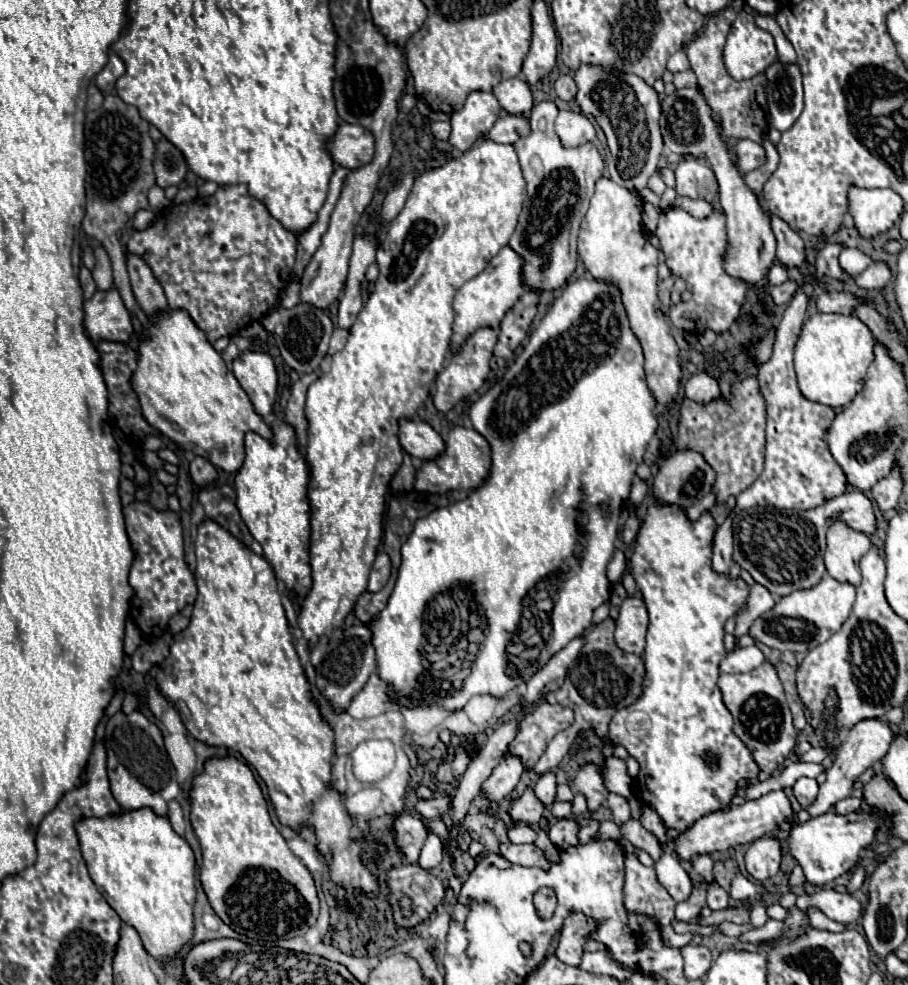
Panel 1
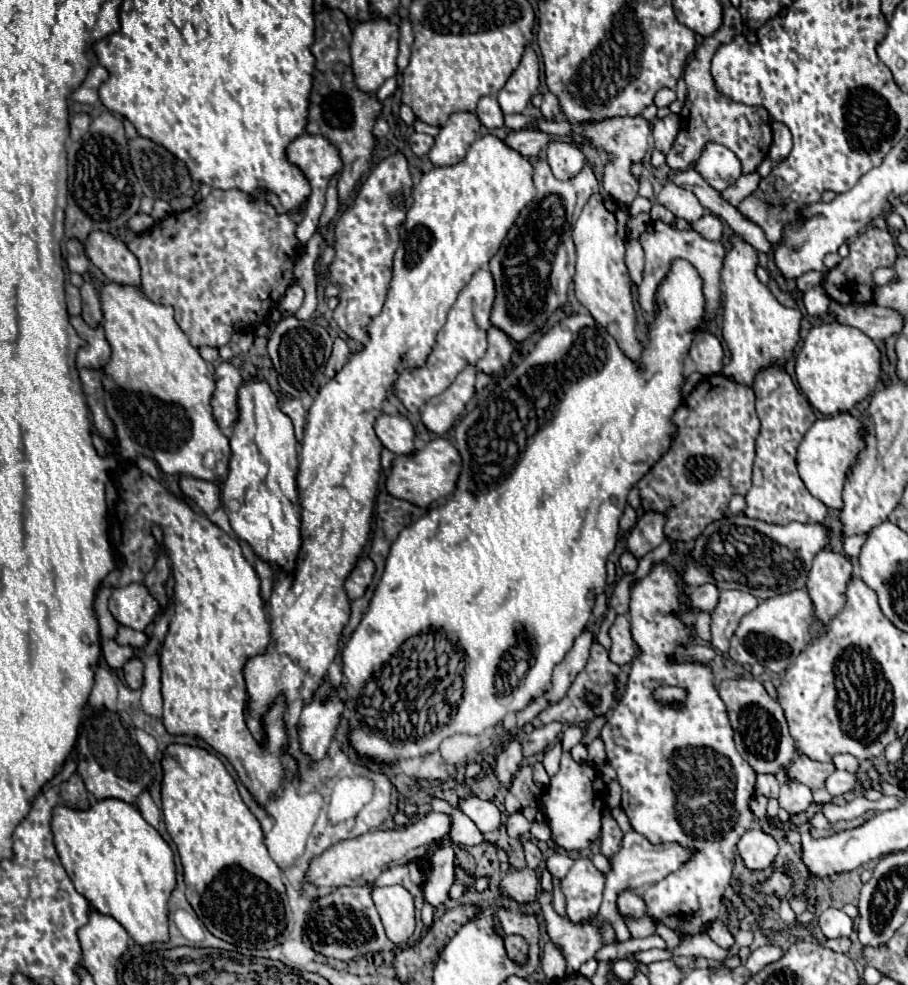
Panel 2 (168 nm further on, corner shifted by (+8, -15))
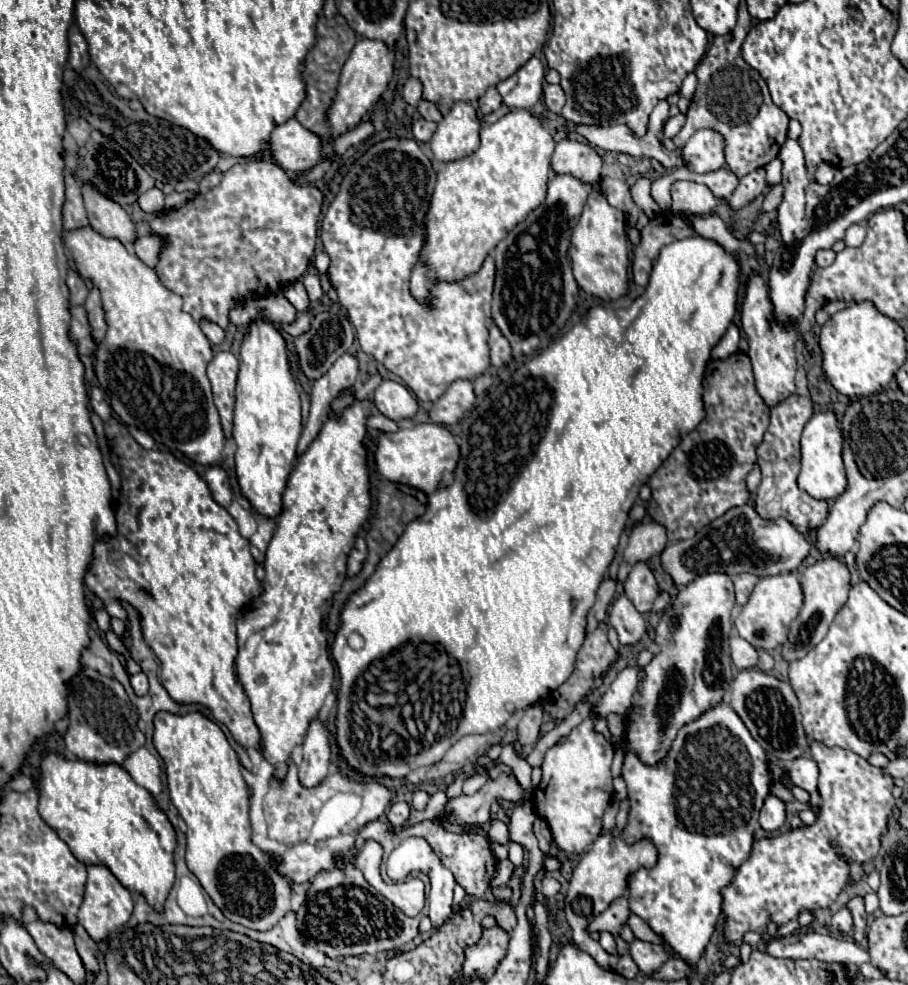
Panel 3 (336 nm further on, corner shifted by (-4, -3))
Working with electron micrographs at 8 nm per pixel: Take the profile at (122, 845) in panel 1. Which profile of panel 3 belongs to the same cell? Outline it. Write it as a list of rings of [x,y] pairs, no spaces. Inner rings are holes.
[[[46,753],[38,767],[38,813],[44,823],[56,831],[56,835],[70,847],[72,855],[82,863],[100,863],[108,867],[124,887],[138,895],[148,895],[156,907],[160,899],[168,895],[168,887],[174,883],[172,851],[176,849],[176,833],[166,815],[156,807],[152,795],[140,787],[130,773],[118,763],[88,763],[80,759],[68,759],[62,753]]]

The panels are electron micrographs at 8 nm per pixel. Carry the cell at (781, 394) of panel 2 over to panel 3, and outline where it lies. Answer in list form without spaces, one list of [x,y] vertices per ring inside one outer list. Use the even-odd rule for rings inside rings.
[[[790,395],[784,403],[772,409],[770,425],[758,447],[758,465],[762,469],[762,481],[754,501],[754,509],[762,519],[784,517],[798,529],[798,533],[806,537],[812,531],[816,531],[828,515],[828,503],[812,499],[810,495],[804,495],[804,491],[796,487],[796,475],[800,471],[800,435],[810,417],[812,417],[812,399],[802,395]]]

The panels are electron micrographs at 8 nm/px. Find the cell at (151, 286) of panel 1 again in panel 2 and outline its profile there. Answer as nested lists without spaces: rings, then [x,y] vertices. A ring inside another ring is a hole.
[[[92,233],[86,241],[86,255],[112,283],[142,289],[138,259],[110,233]]]

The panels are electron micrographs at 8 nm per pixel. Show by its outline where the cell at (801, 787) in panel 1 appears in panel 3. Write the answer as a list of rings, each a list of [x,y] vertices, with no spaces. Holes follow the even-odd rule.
[[[798,757],[790,763],[788,771],[794,785],[806,789],[808,793],[816,795],[816,781],[818,781],[818,765],[810,757]]]

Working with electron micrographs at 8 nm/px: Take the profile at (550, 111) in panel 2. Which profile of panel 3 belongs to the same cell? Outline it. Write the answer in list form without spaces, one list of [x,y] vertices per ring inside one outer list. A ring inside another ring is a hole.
[[[544,83],[544,103],[546,103],[546,107],[552,113],[560,113],[562,107],[564,107],[564,103],[566,103],[562,87],[560,85],[548,85],[548,83]]]

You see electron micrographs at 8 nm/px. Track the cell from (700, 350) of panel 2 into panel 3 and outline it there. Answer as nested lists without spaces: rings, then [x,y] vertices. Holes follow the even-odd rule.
[[[732,323],[728,327],[728,331],[724,333],[724,337],[720,339],[720,343],[712,349],[712,359],[726,359],[728,355],[738,351],[738,341],[740,341],[740,331],[738,327]]]

